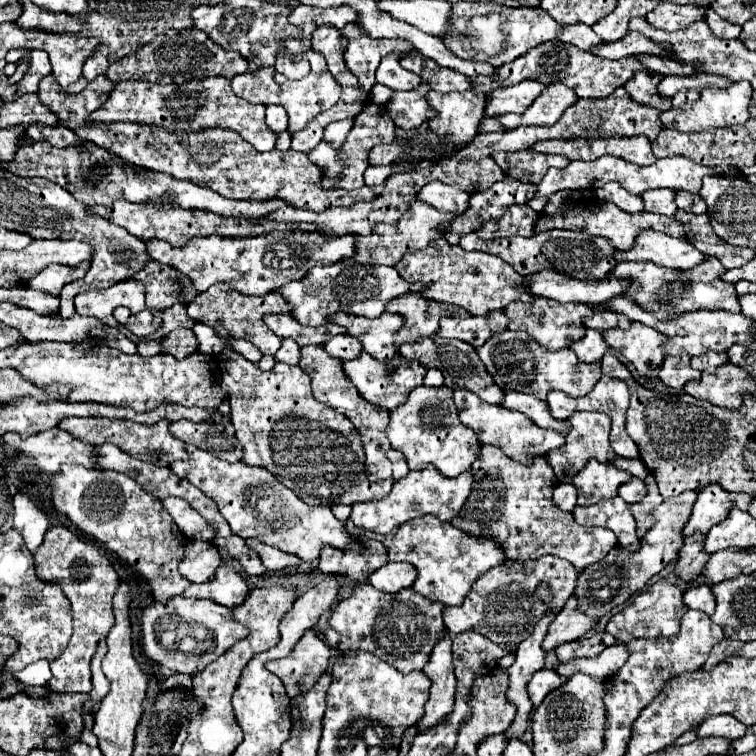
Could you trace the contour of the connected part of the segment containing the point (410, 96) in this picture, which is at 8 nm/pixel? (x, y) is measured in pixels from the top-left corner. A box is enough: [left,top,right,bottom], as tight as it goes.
[387,82,433,130]

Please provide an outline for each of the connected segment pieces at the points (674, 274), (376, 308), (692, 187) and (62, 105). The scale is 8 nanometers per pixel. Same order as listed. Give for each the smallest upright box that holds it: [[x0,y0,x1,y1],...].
[[613,258,739,320],[275,262,421,326],[535,156,715,198],[37,74,379,212]]

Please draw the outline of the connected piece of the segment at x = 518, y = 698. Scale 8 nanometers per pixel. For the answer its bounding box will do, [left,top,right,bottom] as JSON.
[505,610,555,738]

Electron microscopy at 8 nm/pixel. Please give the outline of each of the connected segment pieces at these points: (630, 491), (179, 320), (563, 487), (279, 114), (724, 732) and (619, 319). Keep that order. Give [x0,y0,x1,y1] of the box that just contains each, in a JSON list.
[[619,478,647,504],[155,304,195,338],[553,484,577,510],[267,106,287,134],[697,716,747,740],[585,310,629,332]]

